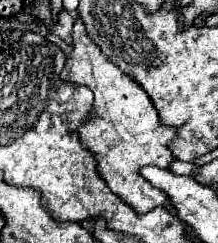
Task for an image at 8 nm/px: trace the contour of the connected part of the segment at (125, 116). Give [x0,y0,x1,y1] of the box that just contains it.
[62,19,178,215]

